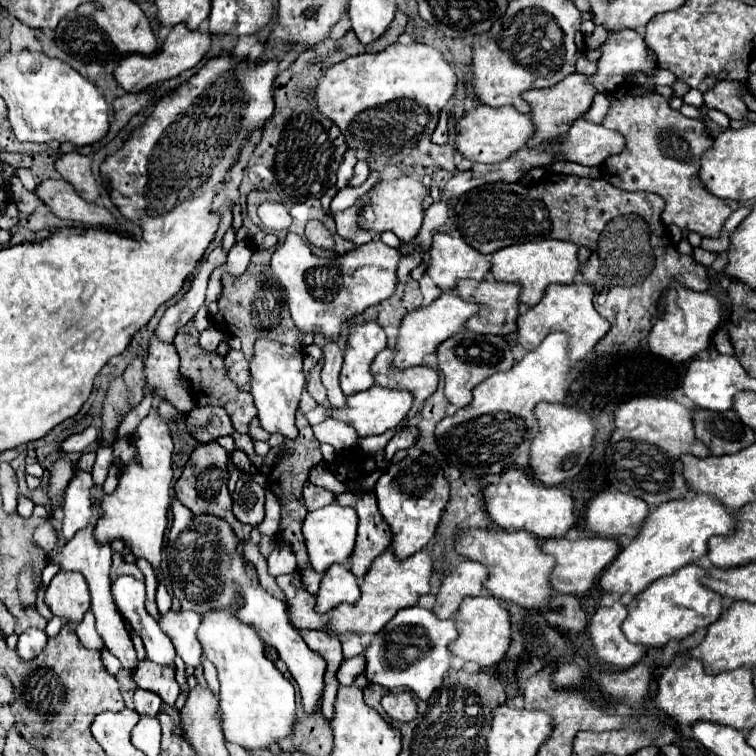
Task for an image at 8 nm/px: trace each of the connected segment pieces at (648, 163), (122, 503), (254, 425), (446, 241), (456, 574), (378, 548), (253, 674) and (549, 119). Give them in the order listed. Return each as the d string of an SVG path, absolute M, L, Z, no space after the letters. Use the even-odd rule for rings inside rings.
M624 82L610 94L610 110L602 124L606 128L614 128L624 134L626 148L610 156L608 162L604 162L604 178L622 188L622 190L646 190L656 192L664 198L666 208L662 212L664 224L676 224L680 222L700 236L706 238L718 238L724 222L732 214L732 208L726 200L716 198L708 188L704 188L700 180L700 156L712 148L712 138L706 134L702 120L692 120L682 116L680 112L672 110L668 106L668 100L648 92L636 82ZM664 142L668 146L664 146ZM670 142L682 142L682 150L670 154Z
M152 408L150 414L136 426L132 446L136 448L136 458L122 466L118 476L118 486L112 494L102 498L102 516L96 522L94 536L98 544L110 544L114 538L124 540L132 554L146 558L152 566L160 567L162 562L162 542L168 524L168 508L172 502L172 436L170 422L158 414L158 408Z
M254 418L254 420L250 422L248 434L252 436L252 440L264 440L264 442L268 442L268 438L270 438L270 434L260 426L260 420L258 420L258 418Z
M438 232L434 234L434 242L432 242L432 250L424 256L424 262L428 264L426 274L434 280L436 286L440 286L442 290L454 290L458 280L486 280L490 276L490 260L480 254L476 248L468 246L468 242L464 242L464 238L460 238L458 234L446 234L446 232Z
M474 560L460 562L450 574L446 574L436 602L436 616L438 618L452 618L456 616L460 602L464 596L478 596L482 584L488 578L488 568Z
M372 490L362 494L342 492L338 496L338 502L342 506L354 506L354 510L358 512L358 538L356 538L356 548L350 562L352 562L352 574L356 578L362 578L368 572L370 564L384 550L390 548L390 542L392 542L390 526L378 512Z
M212 610L210 614L202 616L198 640L204 654L218 670L222 732L226 740L242 744L248 750L264 750L274 748L280 740L288 738L296 724L296 692L294 686L274 666L274 662L264 656L264 642L258 638L258 634L250 626L244 626L230 610Z
M580 72L568 74L562 82L558 82L552 88L540 88L540 90L528 90L528 92L524 92L522 98L532 106L530 118L532 118L534 126L536 126L536 134L528 142L528 146L534 148L534 146L540 146L544 142L556 140L558 136L566 136L566 132L570 130L572 122L576 118L582 118L590 110L592 100L594 100L596 94L598 94L598 90L590 82L590 76L588 74L580 74Z

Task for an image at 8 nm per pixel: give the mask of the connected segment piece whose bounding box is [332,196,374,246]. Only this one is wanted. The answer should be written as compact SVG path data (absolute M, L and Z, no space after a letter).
M368 196L360 198L354 206L346 208L346 210L332 212L338 234L340 234L342 238L346 238L346 240L352 240L354 244L360 244L360 246L374 240L374 234L372 234L370 230L364 230L364 228L360 226L360 210L362 210L362 206L366 206L366 204L368 204Z

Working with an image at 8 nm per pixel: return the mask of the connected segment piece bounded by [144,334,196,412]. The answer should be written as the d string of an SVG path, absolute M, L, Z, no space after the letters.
M156 334L150 338L150 348L146 356L146 390L152 390L154 394L160 394L164 400L168 400L178 410L192 410L196 400L190 396L190 392L176 380L178 378L178 354L172 342L160 342L156 340Z

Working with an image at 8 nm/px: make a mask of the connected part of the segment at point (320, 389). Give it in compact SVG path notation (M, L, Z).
M316 366L310 372L310 382L308 382L308 394L318 402L318 404L326 404L326 388L320 382L320 366Z

